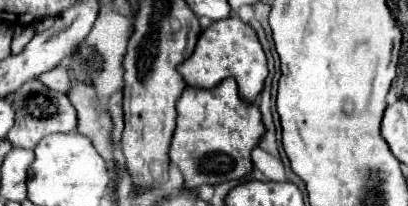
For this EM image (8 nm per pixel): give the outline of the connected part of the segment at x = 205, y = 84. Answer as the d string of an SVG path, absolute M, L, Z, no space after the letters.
M239 17L221 19L209 25L197 41L193 55L179 65L179 73L185 77L188 86L211 89L227 77L235 77L239 85L239 93L243 99L253 101L263 89L263 81L267 77L267 57L257 39L257 33L251 25L245 25Z

